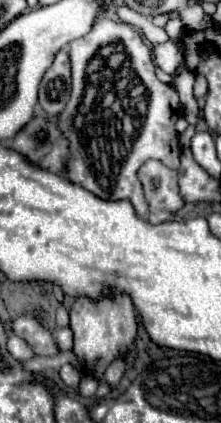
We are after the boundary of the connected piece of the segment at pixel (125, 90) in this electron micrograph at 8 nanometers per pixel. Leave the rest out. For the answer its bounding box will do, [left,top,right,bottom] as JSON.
[60,16,182,218]

